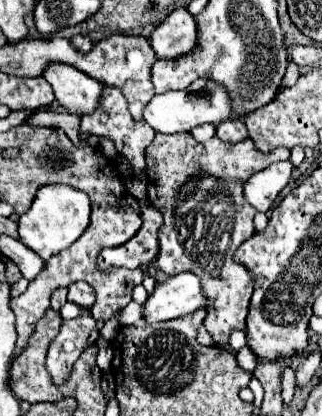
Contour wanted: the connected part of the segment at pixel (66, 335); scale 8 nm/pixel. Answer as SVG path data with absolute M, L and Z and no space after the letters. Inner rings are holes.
M82 311L76 319L64 321L60 327L60 333L48 347L46 357L46 369L52 375L54 383L64 383L72 371L72 365L80 357L80 353L94 345L100 331L96 327L94 317L90 311Z

